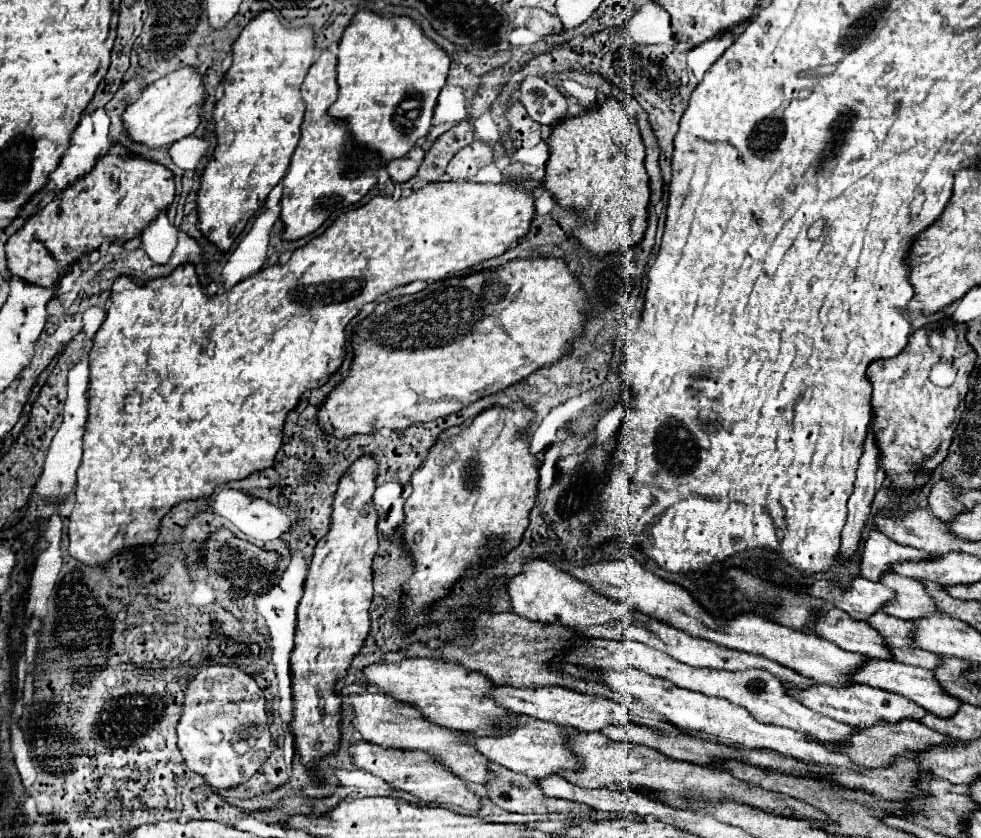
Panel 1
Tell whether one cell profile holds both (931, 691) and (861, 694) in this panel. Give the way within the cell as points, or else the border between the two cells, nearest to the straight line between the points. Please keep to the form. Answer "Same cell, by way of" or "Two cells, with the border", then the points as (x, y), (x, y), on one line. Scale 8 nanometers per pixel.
Two cells, with the border (851, 682), (863, 683), (864, 685), (883, 689), (890, 693), (903, 695), (910, 699), (910, 701), (920, 705), (920, 707), (923, 707), (927, 712)

